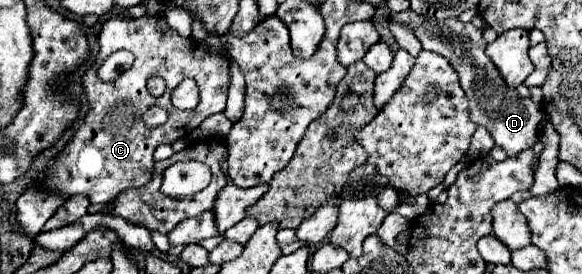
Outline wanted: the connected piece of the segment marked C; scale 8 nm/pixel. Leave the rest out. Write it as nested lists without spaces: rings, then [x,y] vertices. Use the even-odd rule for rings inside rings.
[[[112,17],[102,25],[98,35],[100,53],[82,77],[84,93],[88,97],[90,109],[80,129],[68,143],[68,147],[58,155],[58,159],[48,163],[48,169],[36,183],[46,191],[62,195],[86,195],[92,203],[110,203],[118,193],[130,187],[144,187],[152,179],[154,159],[152,153],[162,143],[174,143],[200,123],[226,107],[226,95],[230,85],[230,59],[214,55],[196,39],[180,37],[174,29],[168,29],[164,17]],[[126,49],[136,59],[134,65],[118,75],[114,81],[100,81],[98,65],[114,51]],[[152,75],[160,75],[166,81],[166,91],[162,97],[152,97],[146,89],[146,81]],[[182,79],[194,79],[200,89],[200,103],[192,111],[180,111],[170,103],[170,93]],[[152,107],[164,107],[168,111],[168,121],[158,127],[146,127],[142,115]]]

